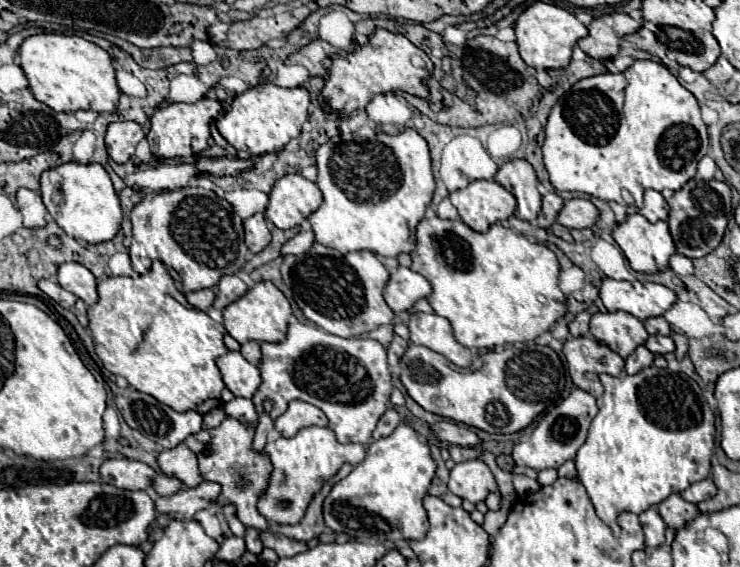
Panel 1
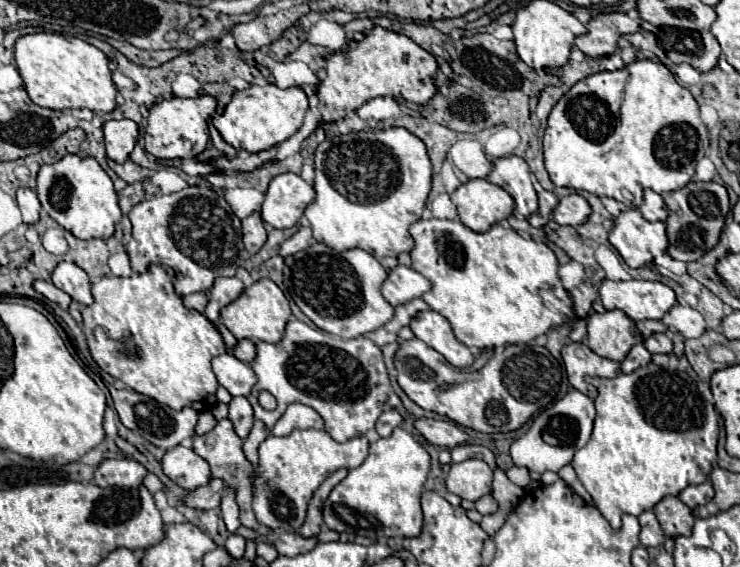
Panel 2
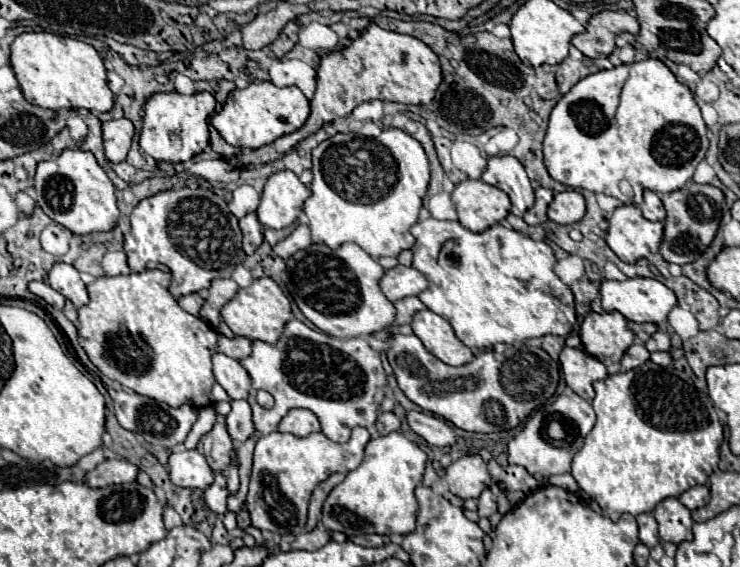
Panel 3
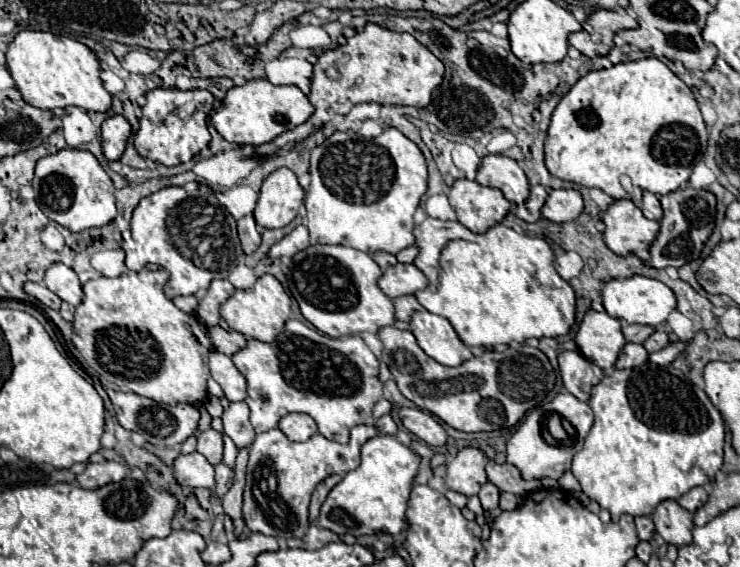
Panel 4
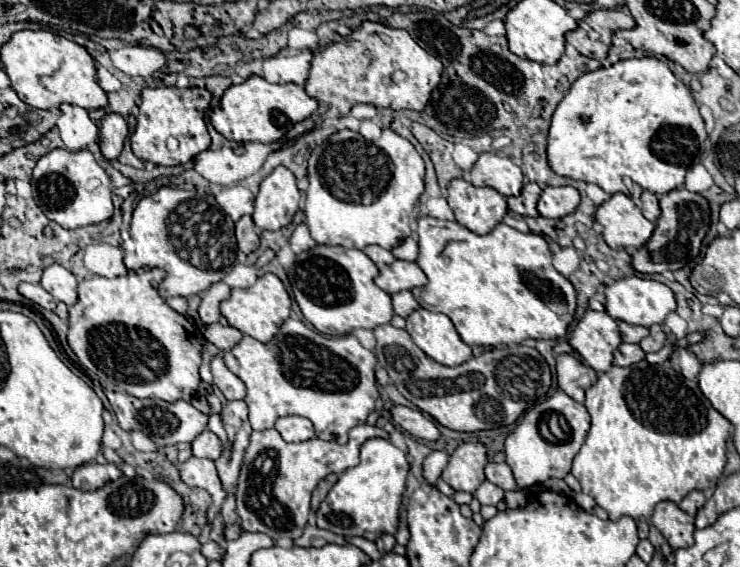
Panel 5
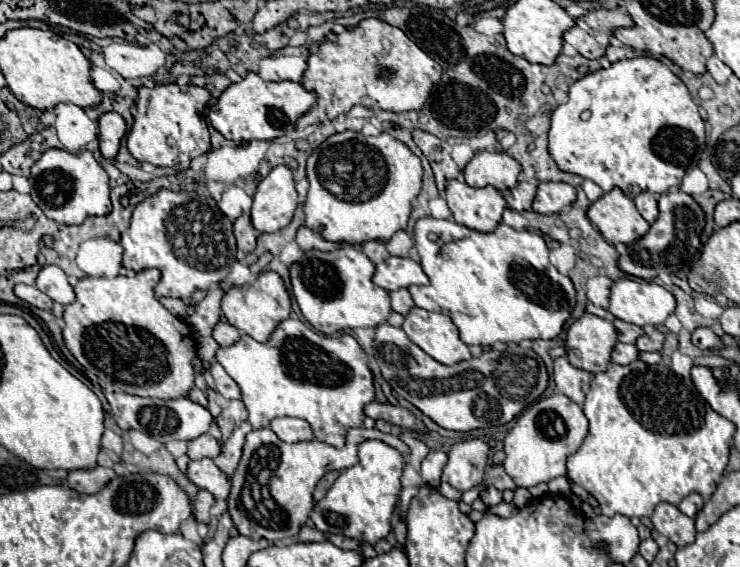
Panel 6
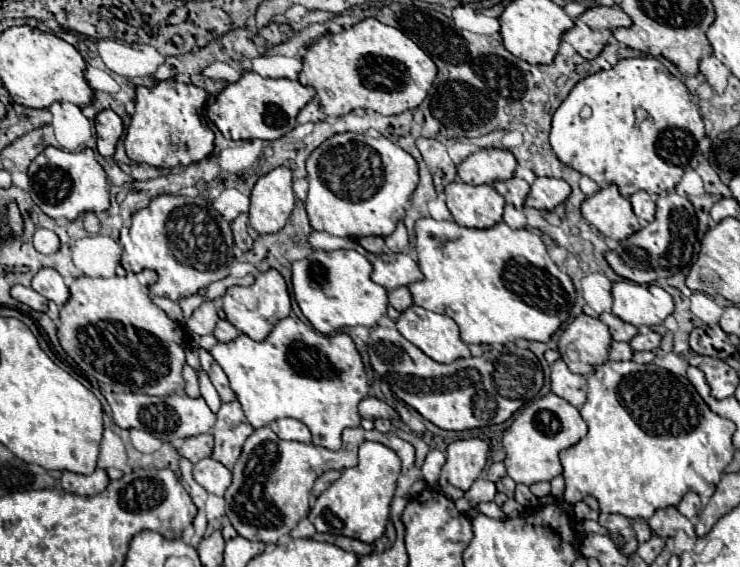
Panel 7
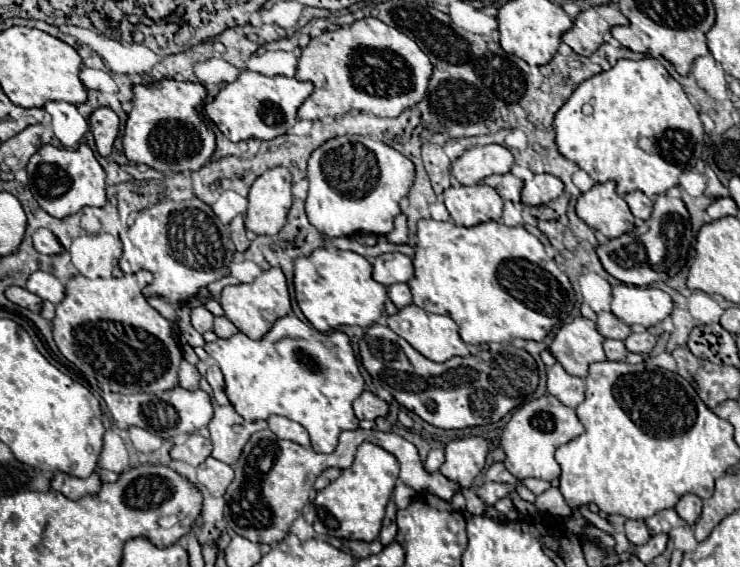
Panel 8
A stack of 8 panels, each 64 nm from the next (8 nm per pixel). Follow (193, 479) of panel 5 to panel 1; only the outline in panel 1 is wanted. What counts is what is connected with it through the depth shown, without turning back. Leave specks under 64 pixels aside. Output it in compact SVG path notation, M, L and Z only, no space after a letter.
M178 444L176 448L162 450L158 456L158 466L166 476L174 476L184 482L184 486L198 486L202 482L200 470L198 470L198 460L194 452L186 444Z

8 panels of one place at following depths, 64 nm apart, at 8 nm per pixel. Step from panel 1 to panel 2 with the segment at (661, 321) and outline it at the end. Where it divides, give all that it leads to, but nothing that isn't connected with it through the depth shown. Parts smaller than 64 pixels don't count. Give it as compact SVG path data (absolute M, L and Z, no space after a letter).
M642 320L642 322L638 322L636 326L638 326L638 330L642 332L644 338L648 338L648 336L652 336L652 334L656 334L656 332L666 332L666 330L668 330L662 320Z

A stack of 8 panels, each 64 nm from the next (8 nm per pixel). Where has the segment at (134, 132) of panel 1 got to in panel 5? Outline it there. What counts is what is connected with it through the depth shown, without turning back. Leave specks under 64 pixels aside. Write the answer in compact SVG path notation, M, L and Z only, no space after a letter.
M106 114L100 120L100 150L104 158L116 160L128 138L128 124L120 114Z

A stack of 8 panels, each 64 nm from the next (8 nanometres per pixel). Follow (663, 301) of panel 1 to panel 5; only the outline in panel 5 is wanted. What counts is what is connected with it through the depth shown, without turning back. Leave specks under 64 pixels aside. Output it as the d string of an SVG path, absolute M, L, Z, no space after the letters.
M630 276L630 278L622 278L622 280L608 284L604 288L604 296L606 296L606 304L604 304L606 312L614 320L624 320L628 324L640 324L646 328L654 324L664 324L668 312L676 310L674 292L662 282L642 278L642 276Z

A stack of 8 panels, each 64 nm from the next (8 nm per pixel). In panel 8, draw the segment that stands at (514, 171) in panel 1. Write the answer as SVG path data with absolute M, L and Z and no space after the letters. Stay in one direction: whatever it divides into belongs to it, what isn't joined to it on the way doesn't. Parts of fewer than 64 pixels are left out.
M474 146L452 162L452 176L466 186L480 184L486 176L506 174L514 164L512 152L504 146Z

